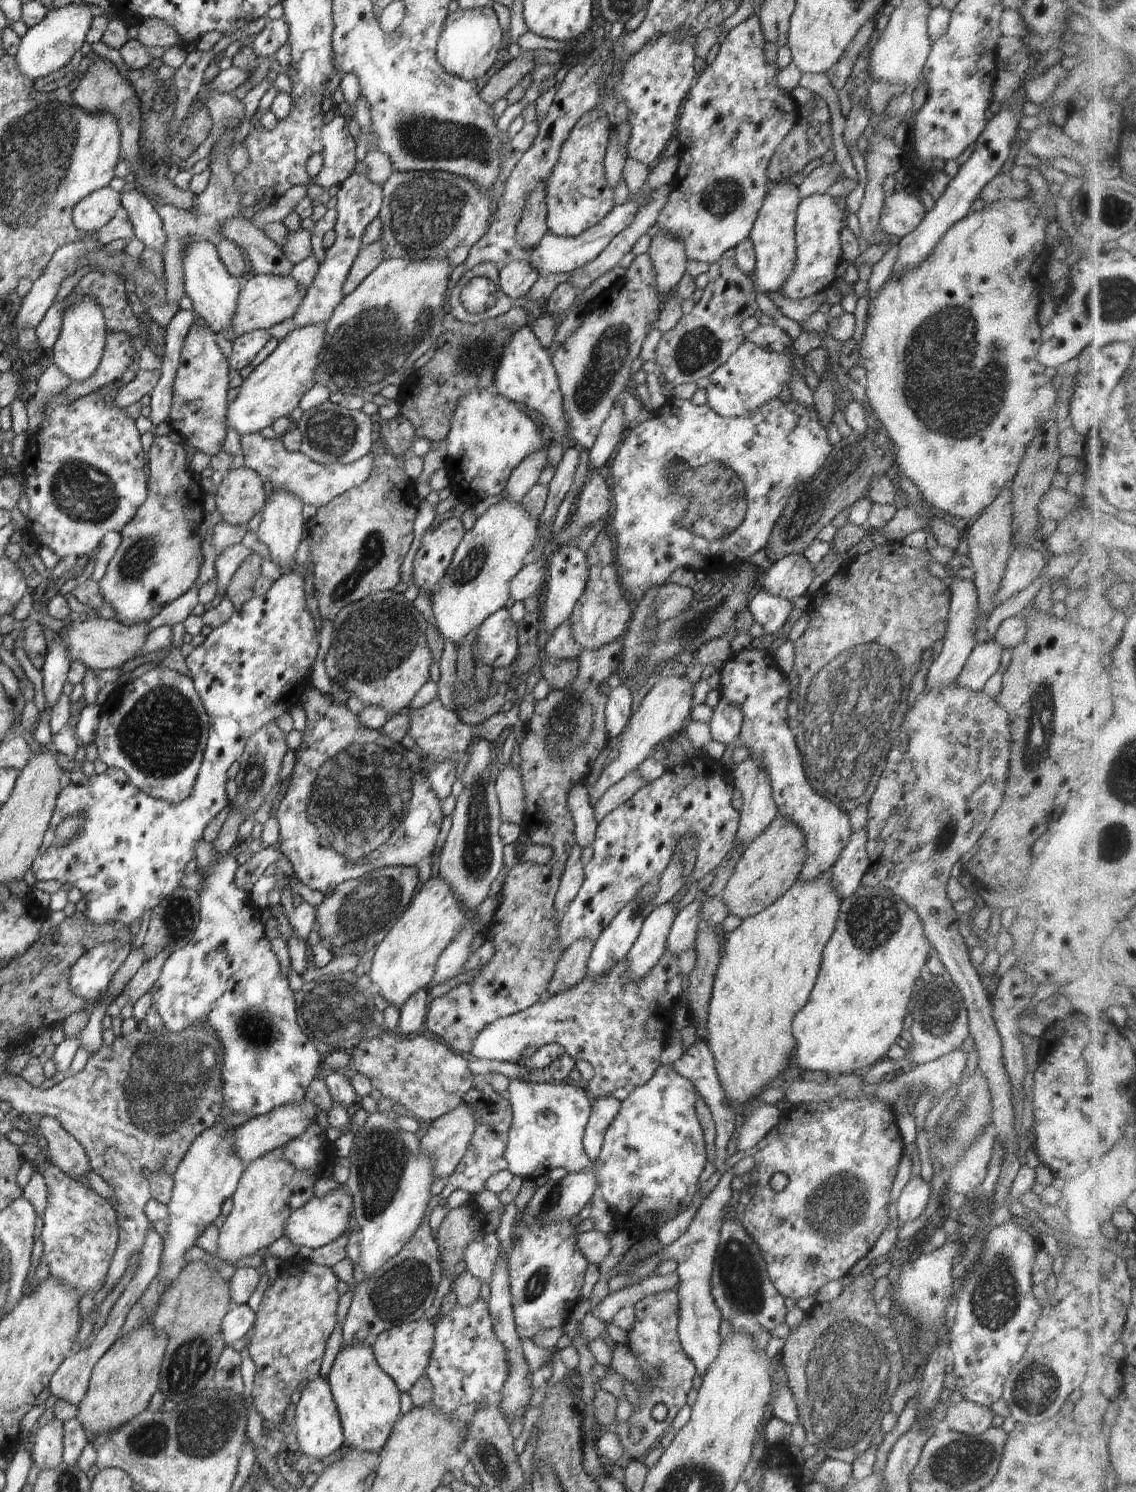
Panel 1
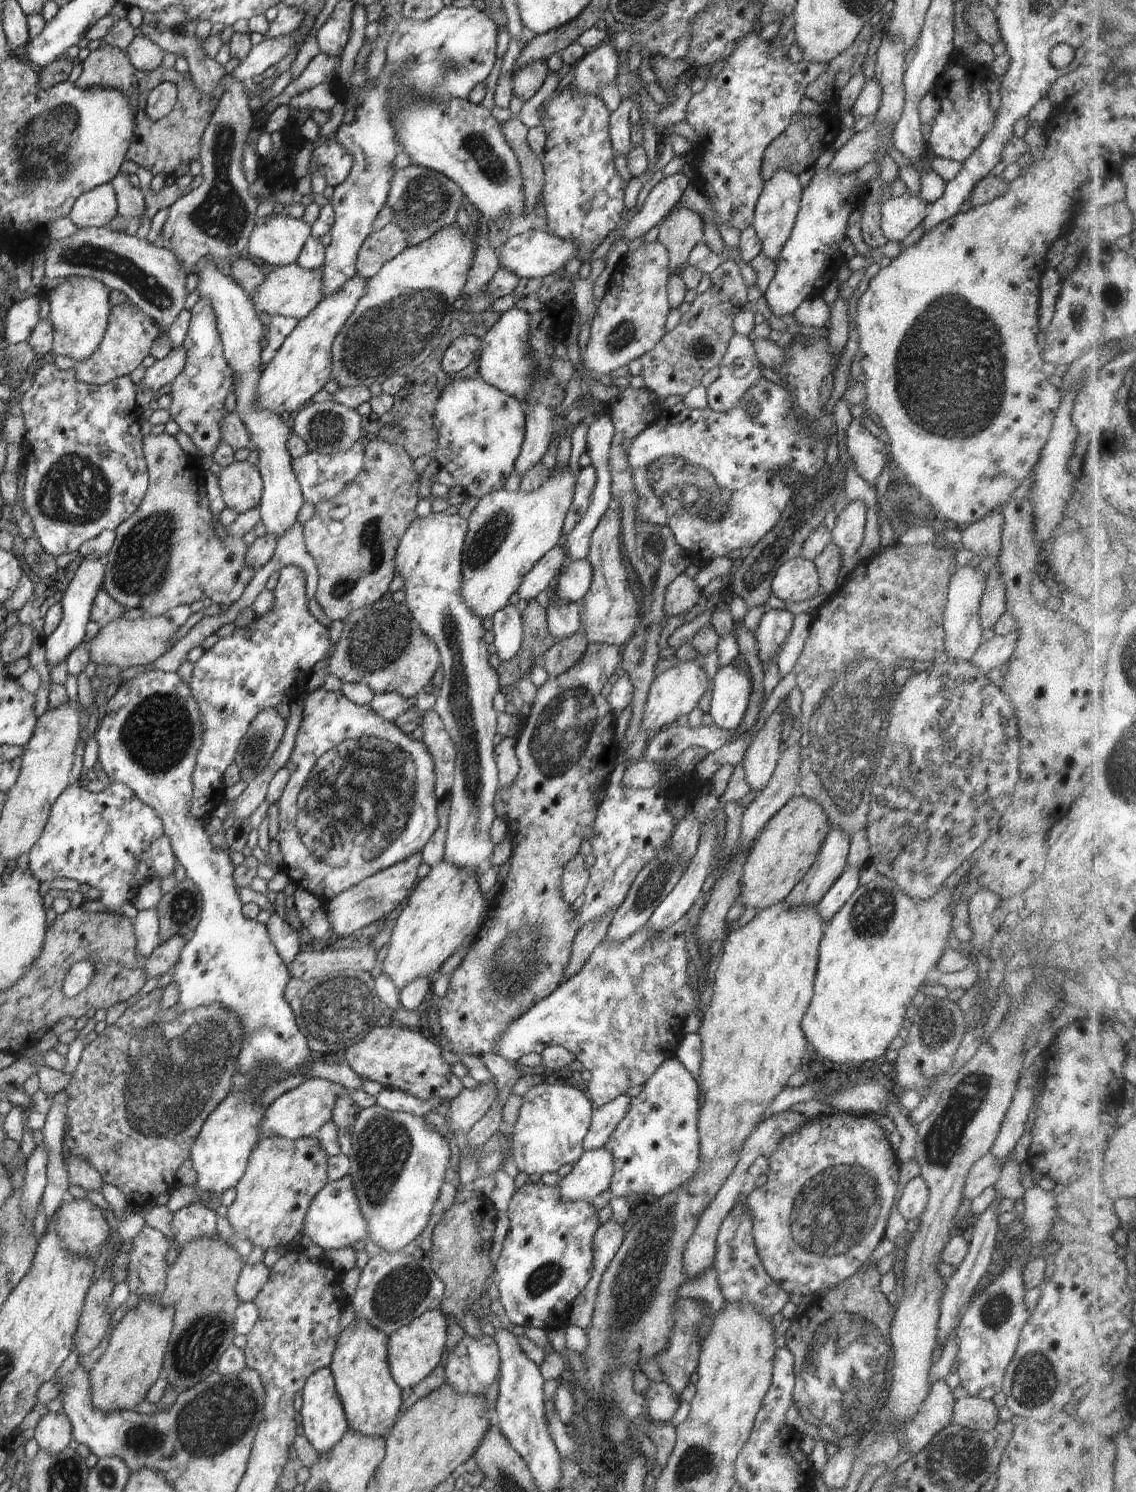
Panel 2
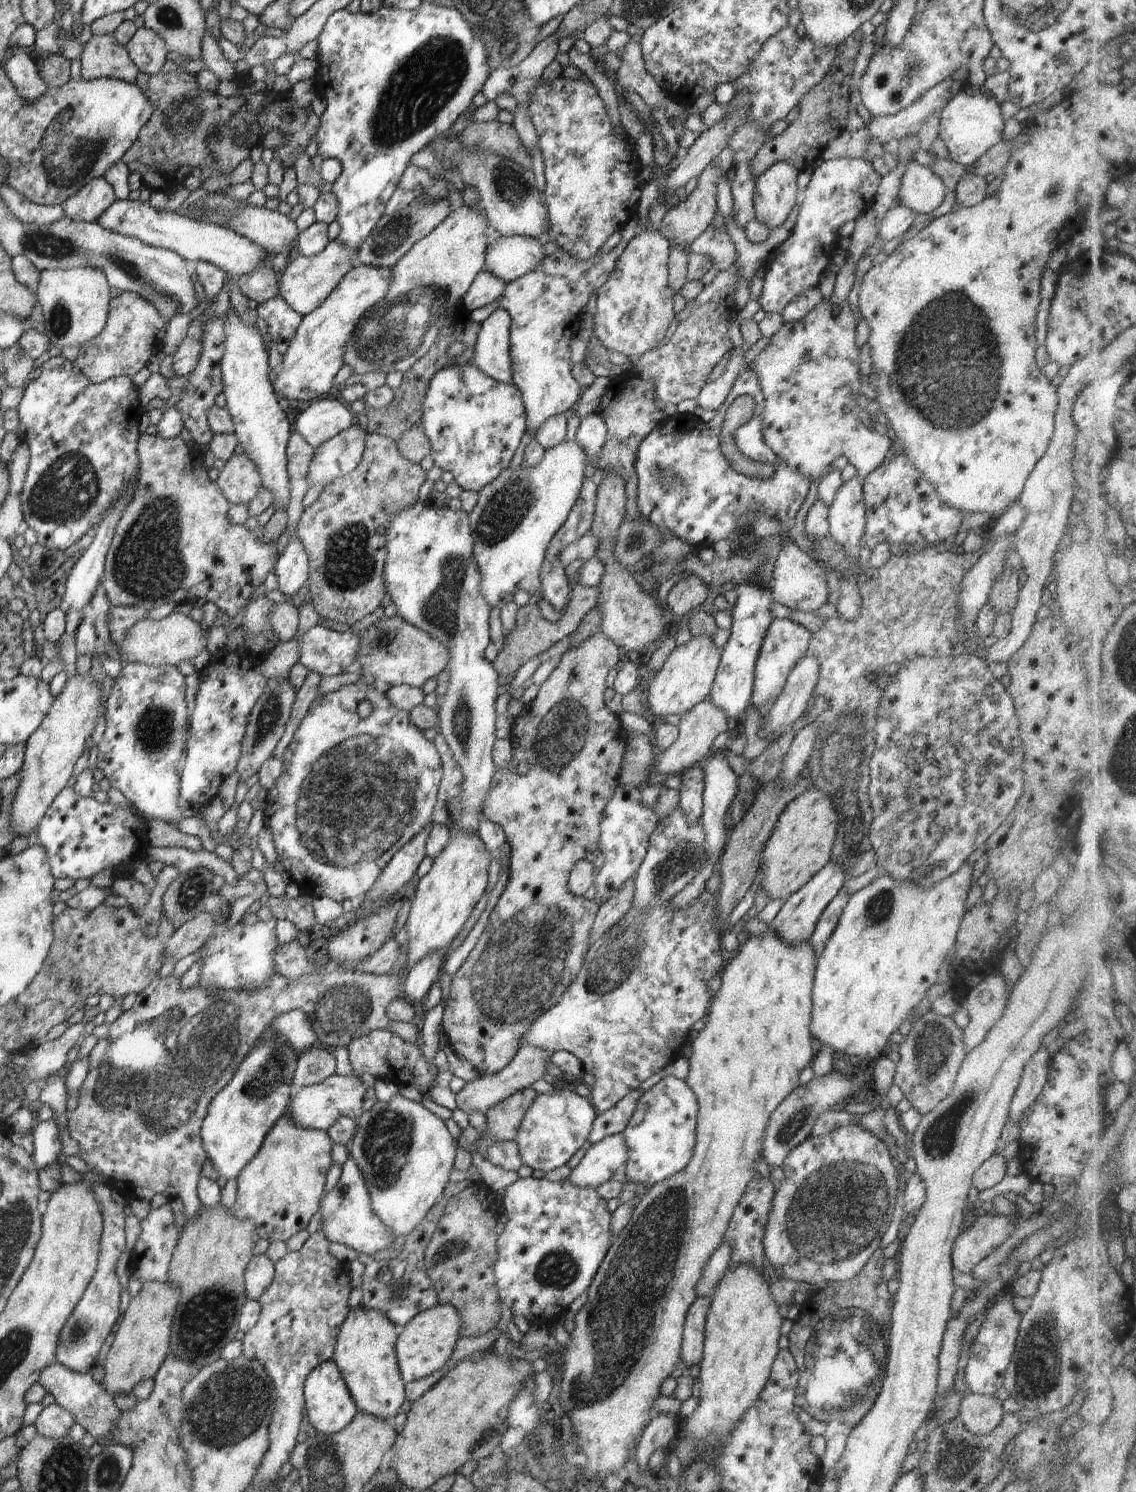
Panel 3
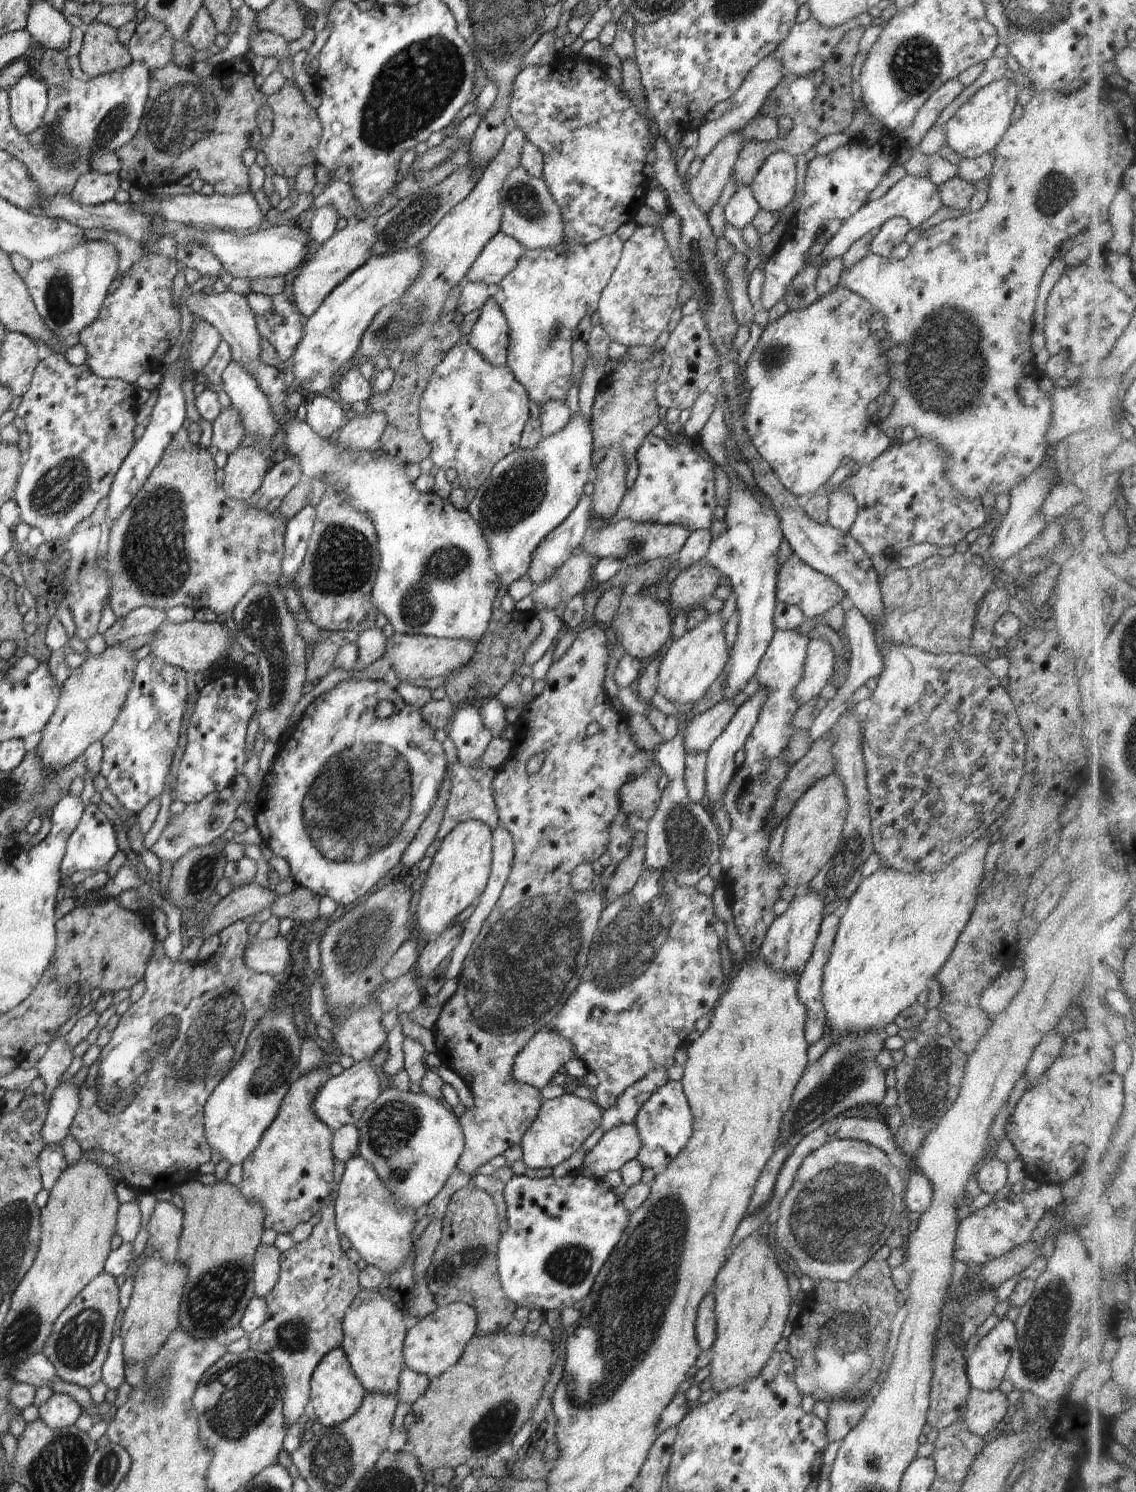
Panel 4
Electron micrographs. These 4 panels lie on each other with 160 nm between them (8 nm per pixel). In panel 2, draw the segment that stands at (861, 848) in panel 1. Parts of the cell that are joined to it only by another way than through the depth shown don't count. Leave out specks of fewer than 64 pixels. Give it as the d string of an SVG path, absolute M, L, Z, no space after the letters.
M847 868L840 878L830 887L830 890L824 895L824 898L815 906L826 923L844 906L844 903L858 890L860 886L860 869Z

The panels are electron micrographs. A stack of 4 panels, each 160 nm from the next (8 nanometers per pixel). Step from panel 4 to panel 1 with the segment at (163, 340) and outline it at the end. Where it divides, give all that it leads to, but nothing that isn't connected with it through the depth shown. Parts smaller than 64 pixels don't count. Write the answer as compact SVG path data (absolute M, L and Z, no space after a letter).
M107 331L103 357L94 375L82 382L72 381L66 388L70 400L82 398L89 392L111 382L121 380L122 374L128 370L132 360L136 358L136 351L128 333Z

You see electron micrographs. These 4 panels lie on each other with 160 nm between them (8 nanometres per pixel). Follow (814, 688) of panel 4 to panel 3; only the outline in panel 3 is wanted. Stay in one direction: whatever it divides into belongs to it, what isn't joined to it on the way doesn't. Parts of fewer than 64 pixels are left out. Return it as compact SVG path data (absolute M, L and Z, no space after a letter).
M804 655L797 662L797 665L790 671L783 691L770 709L769 717L764 722L764 728L762 728L764 734L761 735L767 736L769 733L774 734L774 732L777 732L780 736L782 732L786 732L790 728L790 724L792 725L808 709L809 704L814 699L813 688L819 681L820 669L818 659L812 655Z

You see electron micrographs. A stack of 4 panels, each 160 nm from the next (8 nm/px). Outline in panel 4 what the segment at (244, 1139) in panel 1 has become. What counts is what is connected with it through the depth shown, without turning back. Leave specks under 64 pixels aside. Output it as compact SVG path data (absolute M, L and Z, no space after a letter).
M371 1058L355 1062L348 1069L334 1072L330 1078L318 1089L313 1107L316 1116L327 1124L332 1131L344 1125L355 1125L364 1111L380 1096L382 1086L380 1084L377 1068Z

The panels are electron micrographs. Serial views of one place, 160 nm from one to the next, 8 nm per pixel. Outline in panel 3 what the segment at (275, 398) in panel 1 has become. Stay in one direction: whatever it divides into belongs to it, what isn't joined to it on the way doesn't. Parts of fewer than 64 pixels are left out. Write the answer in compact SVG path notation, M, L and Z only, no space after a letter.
M368 265L352 267L352 270L349 270L348 274L344 275L344 278L338 283L332 294L329 294L328 298L325 298L325 301L321 302L320 306L317 306L310 314L302 317L296 334L292 338L292 342L289 344L284 355L284 360L277 369L276 380L272 383L276 393L282 394L290 402L294 400L314 401L318 396L326 394L332 388L334 376L338 374L338 370L345 364L343 354L352 331L355 329L360 318L362 318L362 315L373 304L376 304L385 297L389 284L393 279L391 275L392 271L390 267Z

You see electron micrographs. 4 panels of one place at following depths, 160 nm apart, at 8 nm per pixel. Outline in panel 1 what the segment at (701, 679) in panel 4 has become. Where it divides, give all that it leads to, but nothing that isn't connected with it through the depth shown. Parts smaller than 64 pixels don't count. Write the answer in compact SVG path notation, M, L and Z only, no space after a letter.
M670 675L669 677L659 679L659 681L648 691L646 696L642 699L636 713L630 717L628 730L625 731L622 742L620 741L616 747L612 744L613 749L616 748L620 751L618 758L616 758L614 762L608 761L608 764L600 774L599 779L592 786L588 786L589 802L593 808L594 804L596 804L600 796L602 796L603 792L606 792L608 788L615 785L619 780L622 780L622 778L624 778L626 774L630 773L631 770L637 769L641 765L641 762L644 762L644 760L646 760L646 758L654 752L655 748L658 748L666 741L670 741L672 734L680 732L682 726L684 726L684 722L686 722L686 718L690 716L693 708L692 699L694 687L695 685L690 682L688 677L684 675Z

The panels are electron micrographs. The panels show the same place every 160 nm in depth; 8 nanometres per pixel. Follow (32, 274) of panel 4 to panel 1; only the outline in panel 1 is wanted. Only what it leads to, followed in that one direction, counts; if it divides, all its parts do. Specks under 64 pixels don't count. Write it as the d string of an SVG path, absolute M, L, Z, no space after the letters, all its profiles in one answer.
M86 296L72 301L67 311L63 312L59 337L49 351L52 362L73 381L82 382L90 378L95 374L103 357L107 331L102 309L94 297Z

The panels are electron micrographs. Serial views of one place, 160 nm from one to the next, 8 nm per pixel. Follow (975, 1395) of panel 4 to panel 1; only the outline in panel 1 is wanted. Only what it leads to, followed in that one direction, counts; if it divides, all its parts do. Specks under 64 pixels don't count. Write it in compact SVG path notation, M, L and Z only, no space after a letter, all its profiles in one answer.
M963 1399L946 1408L945 1419L950 1430L967 1435L979 1435L991 1427L993 1417L990 1408Z

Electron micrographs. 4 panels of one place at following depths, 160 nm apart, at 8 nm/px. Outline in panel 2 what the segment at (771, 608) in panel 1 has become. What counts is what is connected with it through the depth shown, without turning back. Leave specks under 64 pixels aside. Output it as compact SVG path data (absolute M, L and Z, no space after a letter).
M769 608L768 612L762 617L756 630L754 630L753 634L758 641L758 658L762 663L764 671L770 666L773 659L775 661L778 659L778 654L780 654L780 650L782 650L782 645L786 642L790 630L792 630L793 619L794 615L790 611Z

